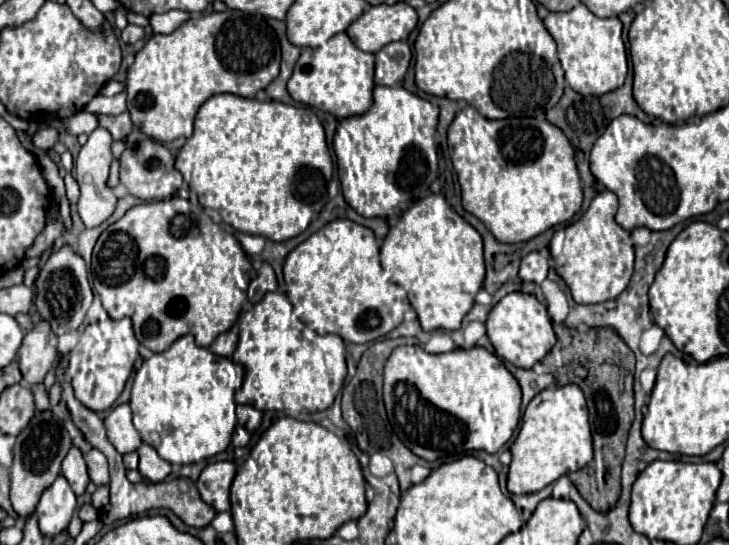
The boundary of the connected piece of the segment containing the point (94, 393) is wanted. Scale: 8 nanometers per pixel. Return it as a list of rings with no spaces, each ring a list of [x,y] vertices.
[[[107,319],[101,321],[97,327],[93,327],[93,331],[81,337],[79,345],[69,353],[69,365],[67,365],[67,377],[71,379],[75,397],[91,411],[105,411],[109,409],[117,397],[121,395],[135,359],[139,357],[139,341],[133,335],[133,327],[131,327],[131,319]]]

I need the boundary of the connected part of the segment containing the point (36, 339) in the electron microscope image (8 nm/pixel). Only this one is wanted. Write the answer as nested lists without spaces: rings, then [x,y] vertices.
[[[37,319],[29,329],[19,347],[17,359],[21,365],[23,379],[31,385],[41,383],[47,371],[53,367],[57,355],[57,335],[51,331],[45,319]]]

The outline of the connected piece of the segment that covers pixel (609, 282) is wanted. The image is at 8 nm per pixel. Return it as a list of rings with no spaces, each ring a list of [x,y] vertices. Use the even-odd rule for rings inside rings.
[[[611,191],[599,193],[583,217],[571,227],[555,231],[549,253],[555,261],[555,273],[567,283],[577,303],[603,303],[615,299],[633,273],[633,243],[629,231],[617,225],[617,197]]]

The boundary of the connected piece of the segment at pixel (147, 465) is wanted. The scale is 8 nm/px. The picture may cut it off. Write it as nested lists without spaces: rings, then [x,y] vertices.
[[[143,443],[137,449],[137,453],[139,453],[139,473],[147,481],[159,483],[159,481],[163,481],[171,473],[171,465],[167,461],[163,461],[151,445],[145,445]]]

